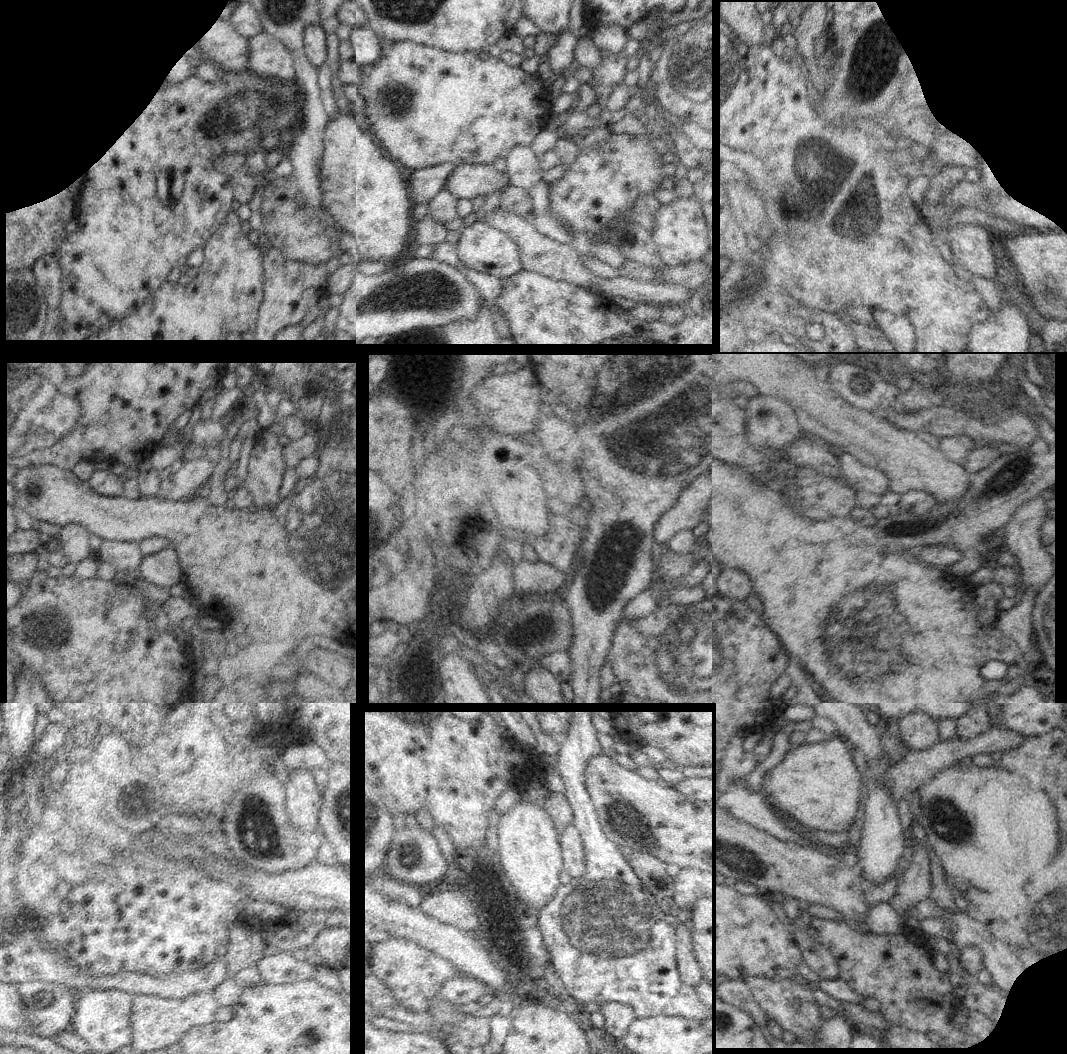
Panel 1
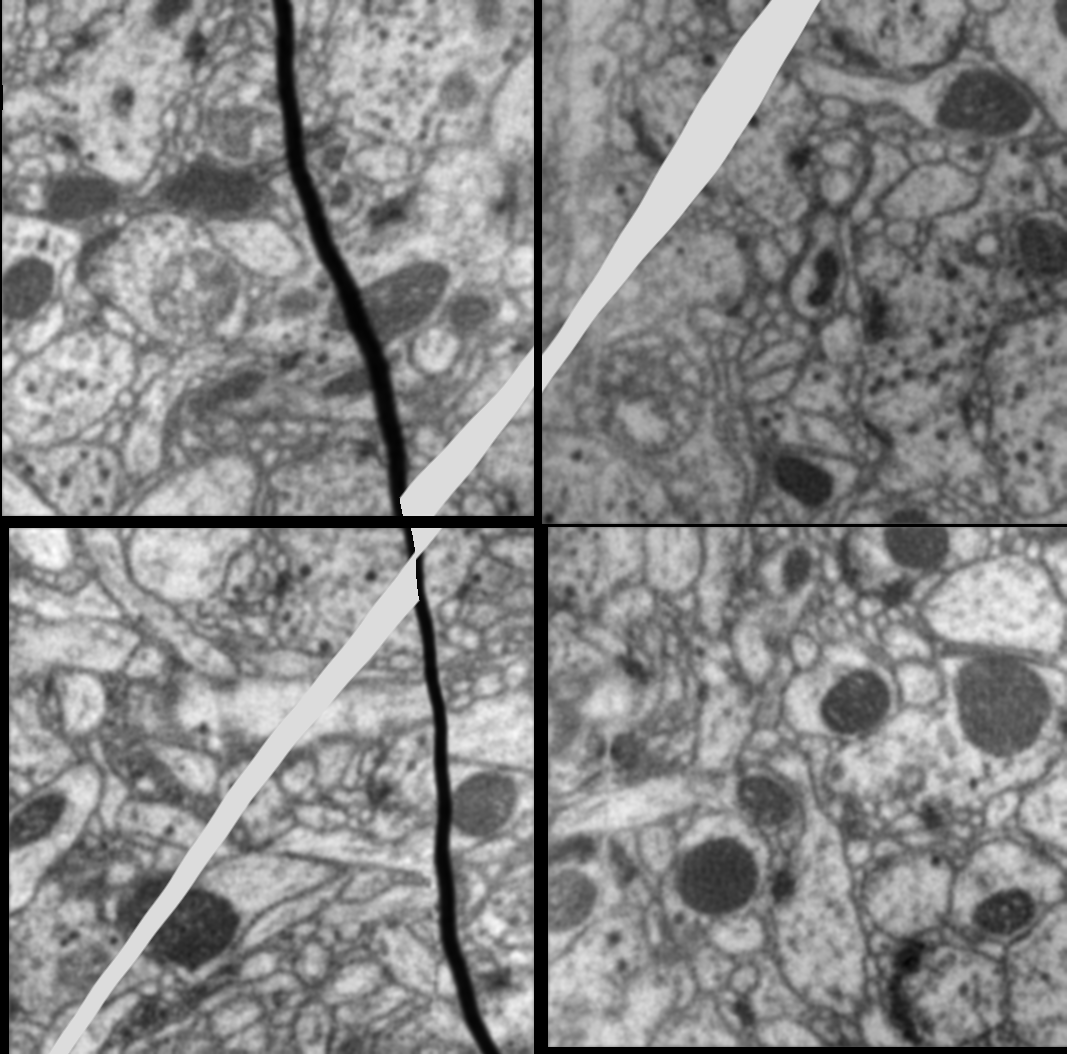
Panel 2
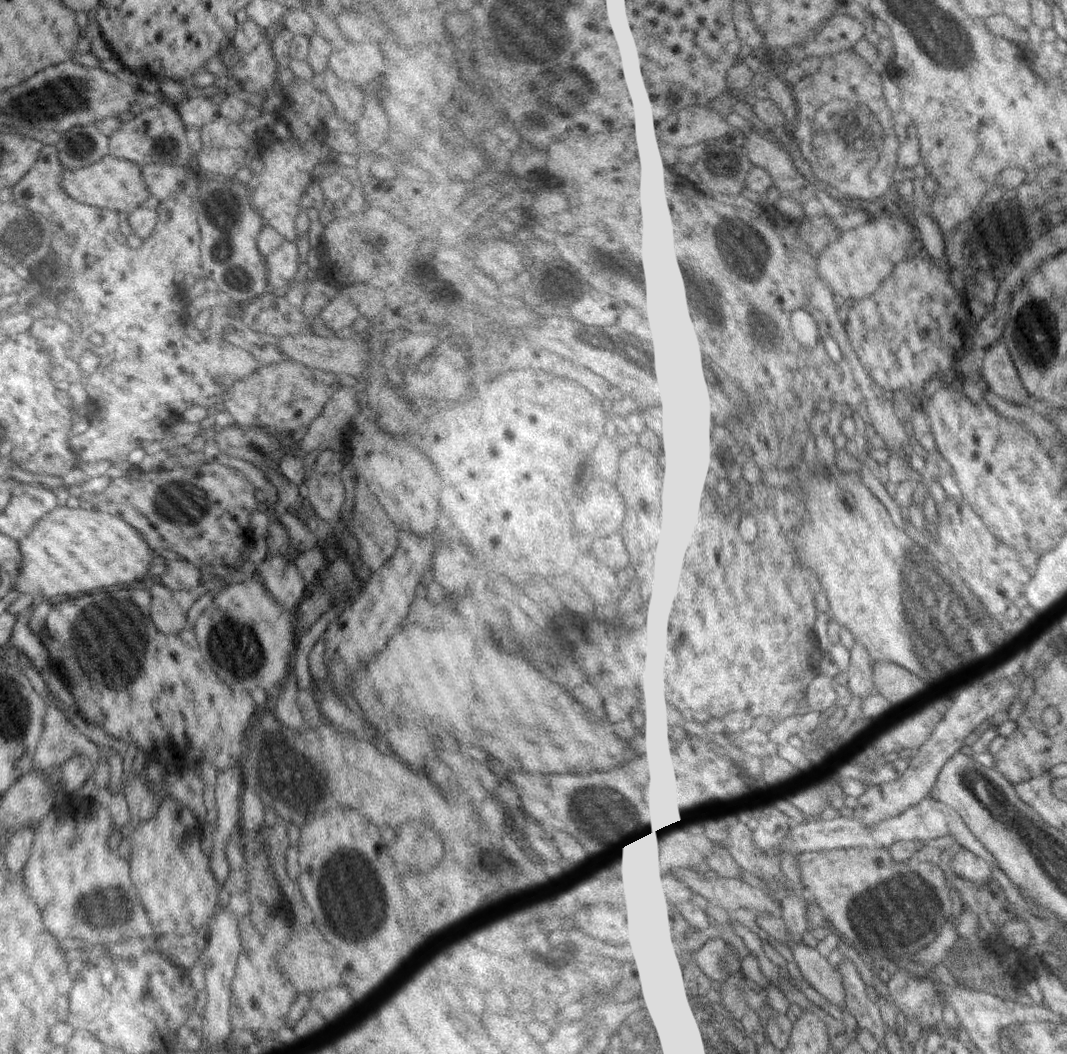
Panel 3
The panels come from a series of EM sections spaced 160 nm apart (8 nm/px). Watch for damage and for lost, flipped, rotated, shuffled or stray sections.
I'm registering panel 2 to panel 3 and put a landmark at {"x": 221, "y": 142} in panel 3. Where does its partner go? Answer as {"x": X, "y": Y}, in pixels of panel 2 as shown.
{"x": 832, "y": 149}

